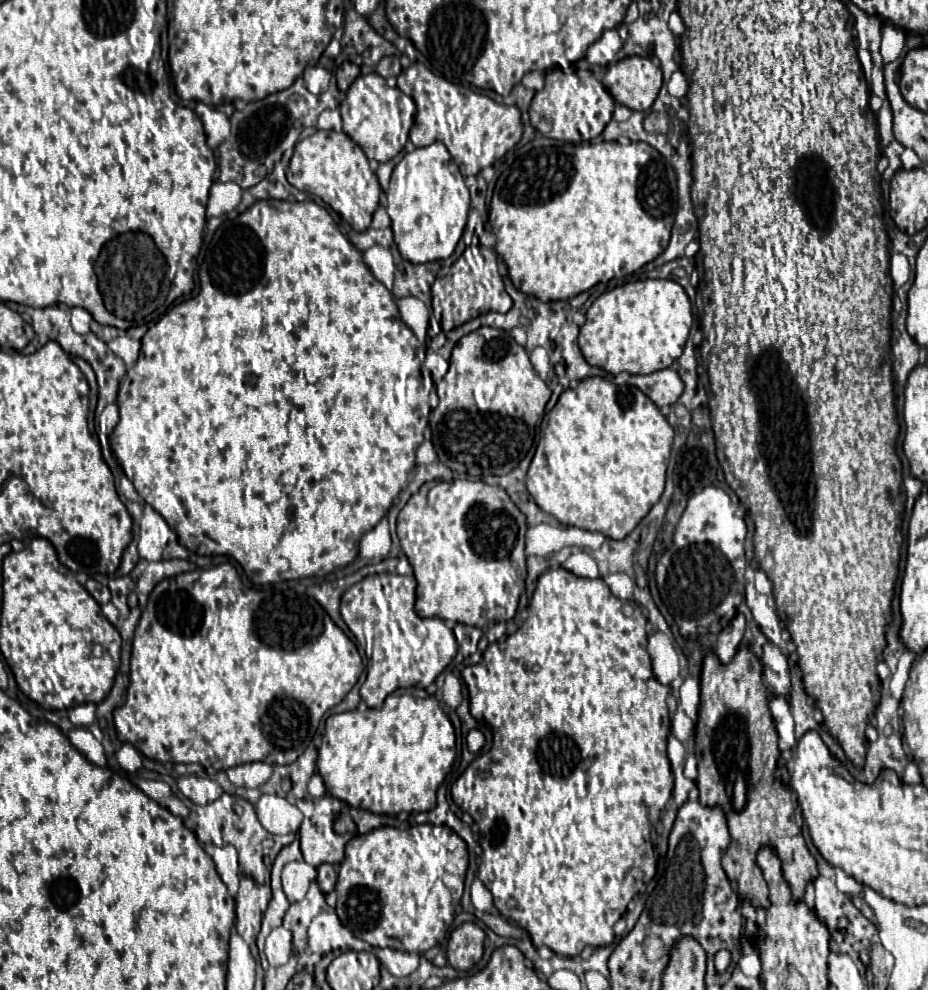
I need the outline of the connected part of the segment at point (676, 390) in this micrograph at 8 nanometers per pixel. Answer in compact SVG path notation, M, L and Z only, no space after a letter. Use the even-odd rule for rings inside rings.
M671 369L655 371L649 375L631 375L629 383L639 387L657 407L673 405L683 393L683 381Z

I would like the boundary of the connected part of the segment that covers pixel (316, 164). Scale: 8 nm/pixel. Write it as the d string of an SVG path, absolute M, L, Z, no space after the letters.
M315 131L311 137L301 139L295 145L295 153L289 163L287 181L299 191L321 197L355 231L369 229L371 217L379 207L381 187L377 175L371 171L363 149L343 131Z

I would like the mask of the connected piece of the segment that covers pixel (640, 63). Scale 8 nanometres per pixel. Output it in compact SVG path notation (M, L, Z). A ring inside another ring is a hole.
M625 57L609 67L607 75L603 77L605 89L617 99L617 103L633 109L633 111L649 111L653 101L657 99L657 93L661 89L661 69L647 57Z

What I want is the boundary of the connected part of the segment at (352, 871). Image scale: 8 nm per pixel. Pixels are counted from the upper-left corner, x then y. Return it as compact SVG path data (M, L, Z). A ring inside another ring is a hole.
M431 823L415 825L407 831L377 827L365 835L357 835L345 845L345 861L341 863L335 887L335 893L339 893L337 915L355 937L373 947L397 949L399 945L407 953L423 955L427 949L441 943L453 923L453 907L459 905L463 895L467 859L465 841L455 831Z

